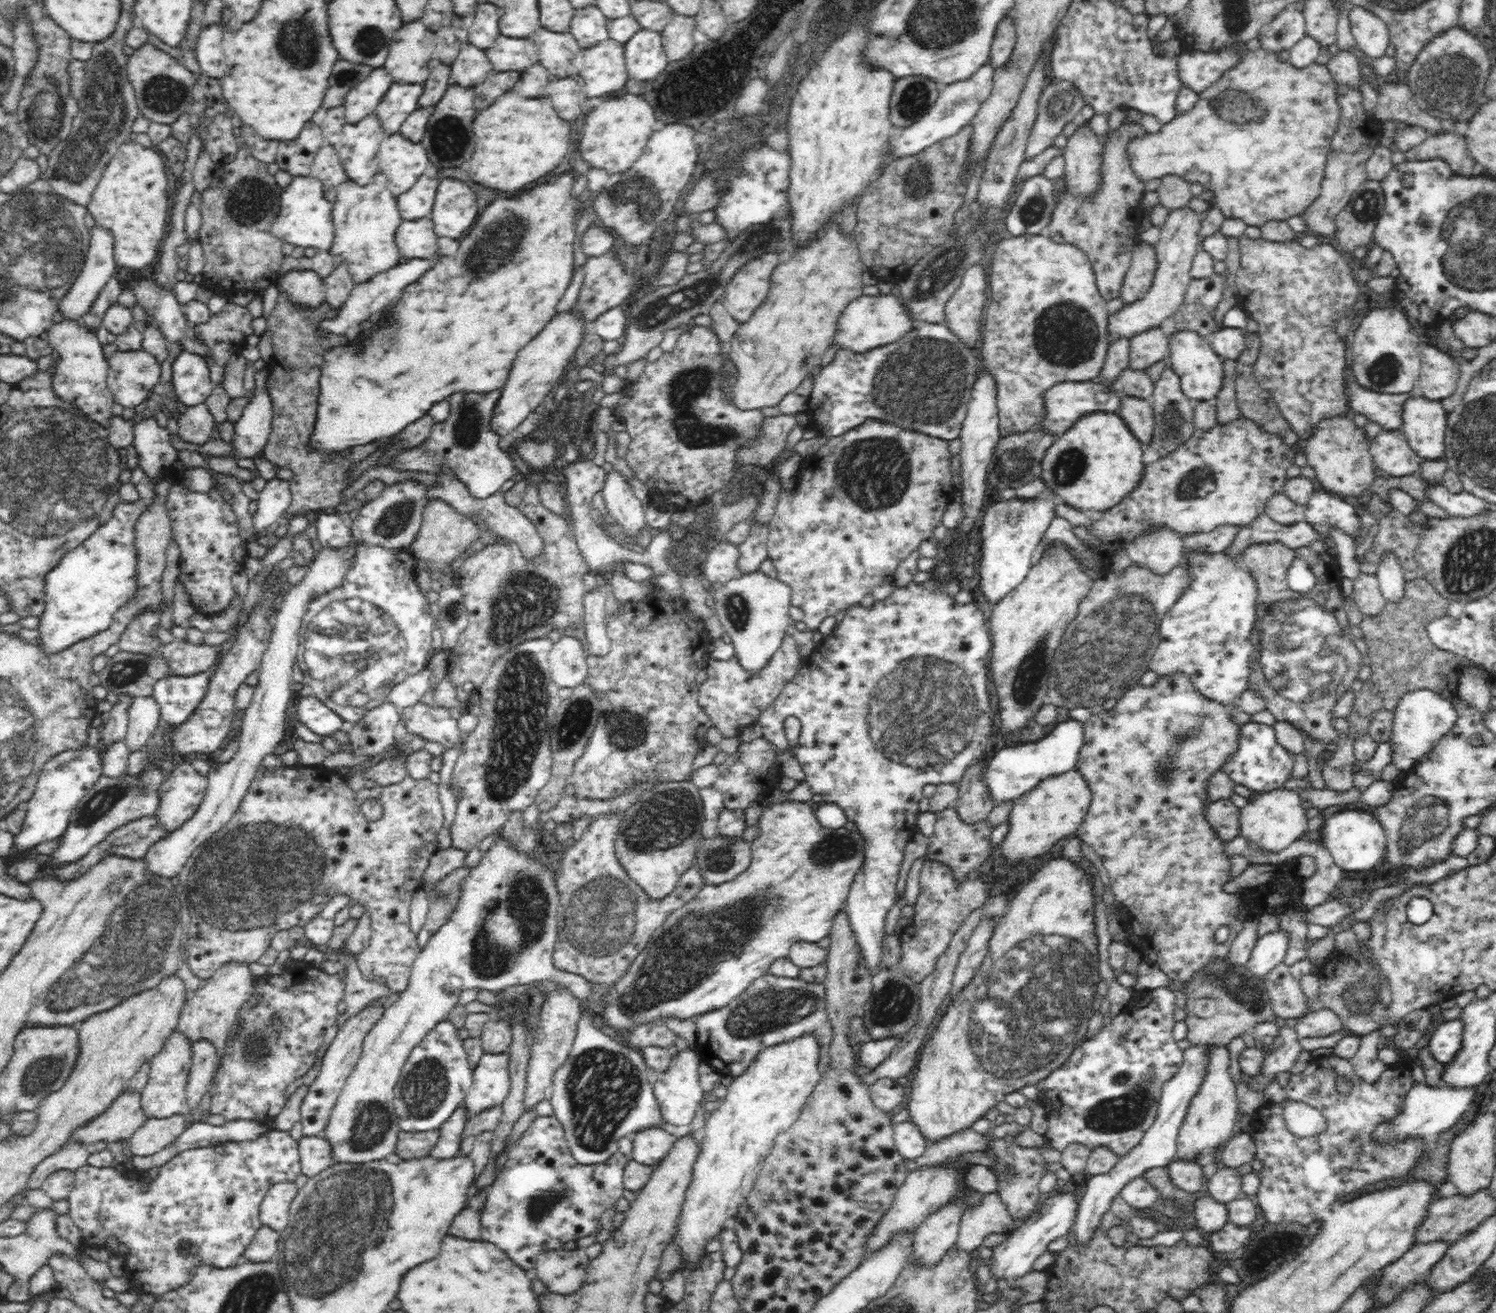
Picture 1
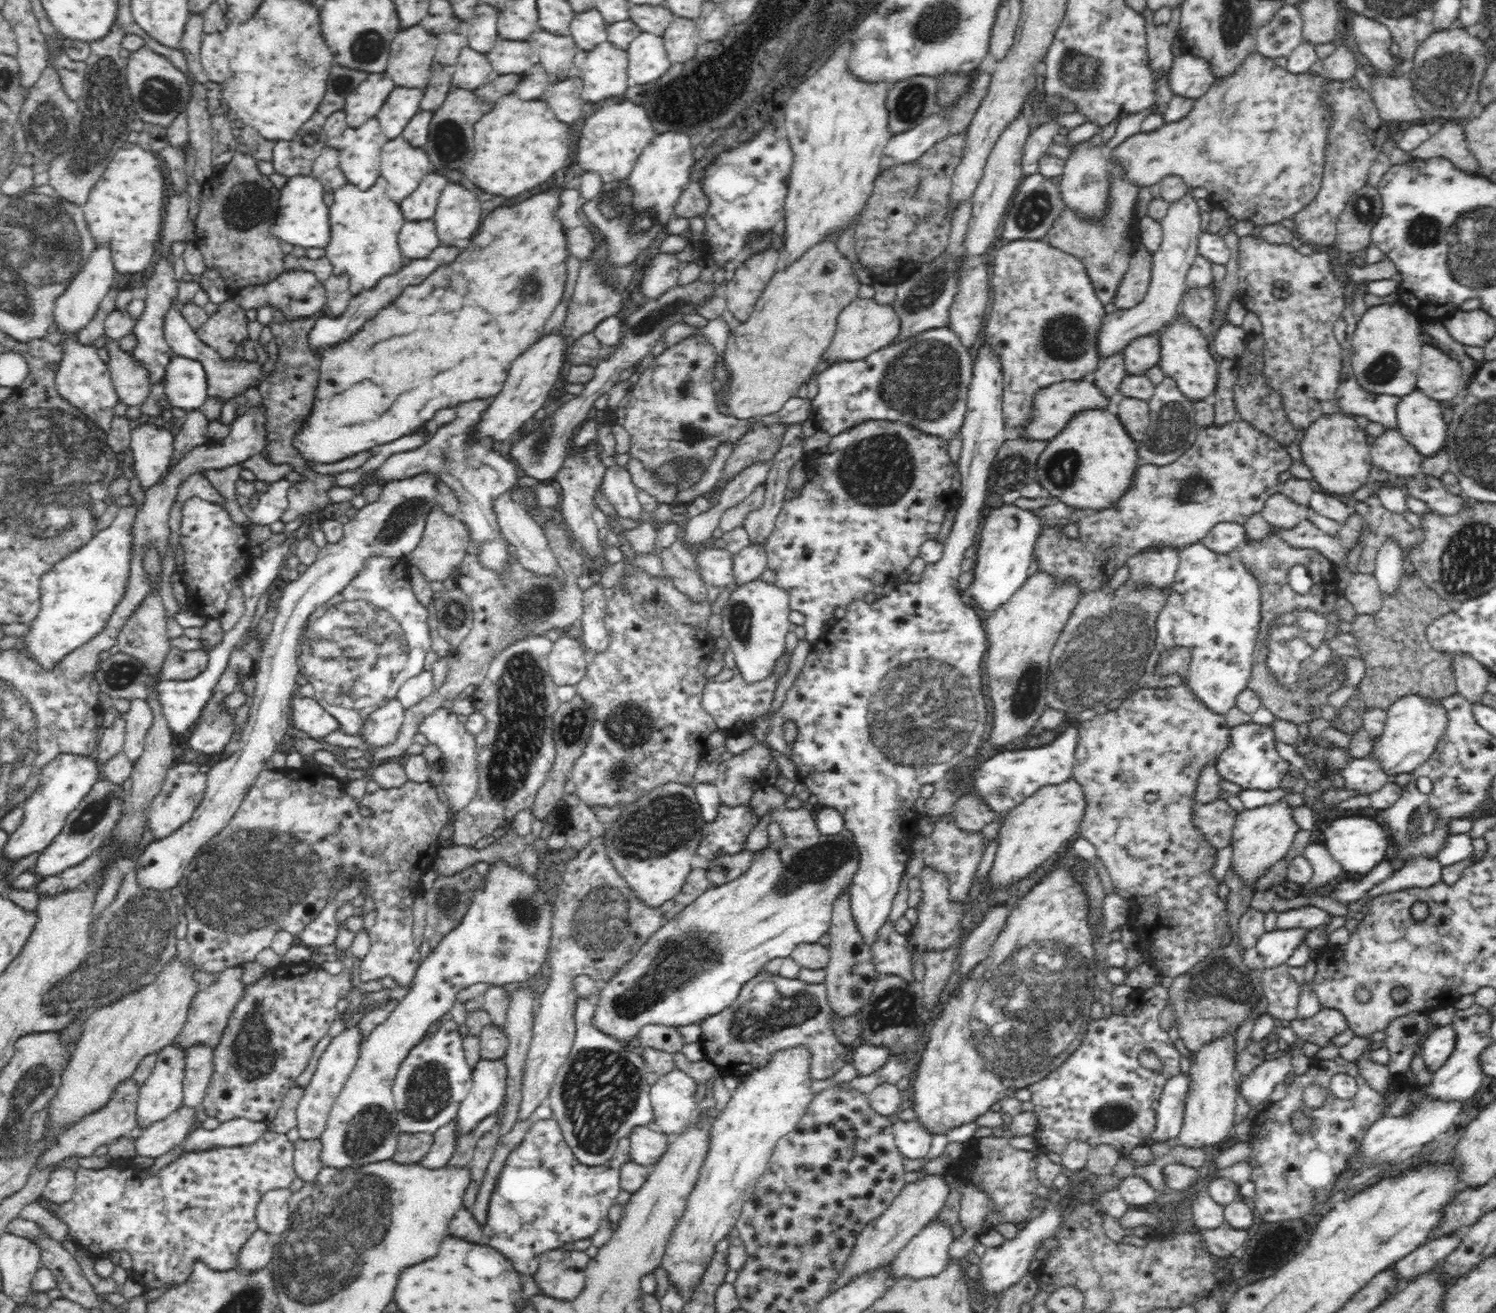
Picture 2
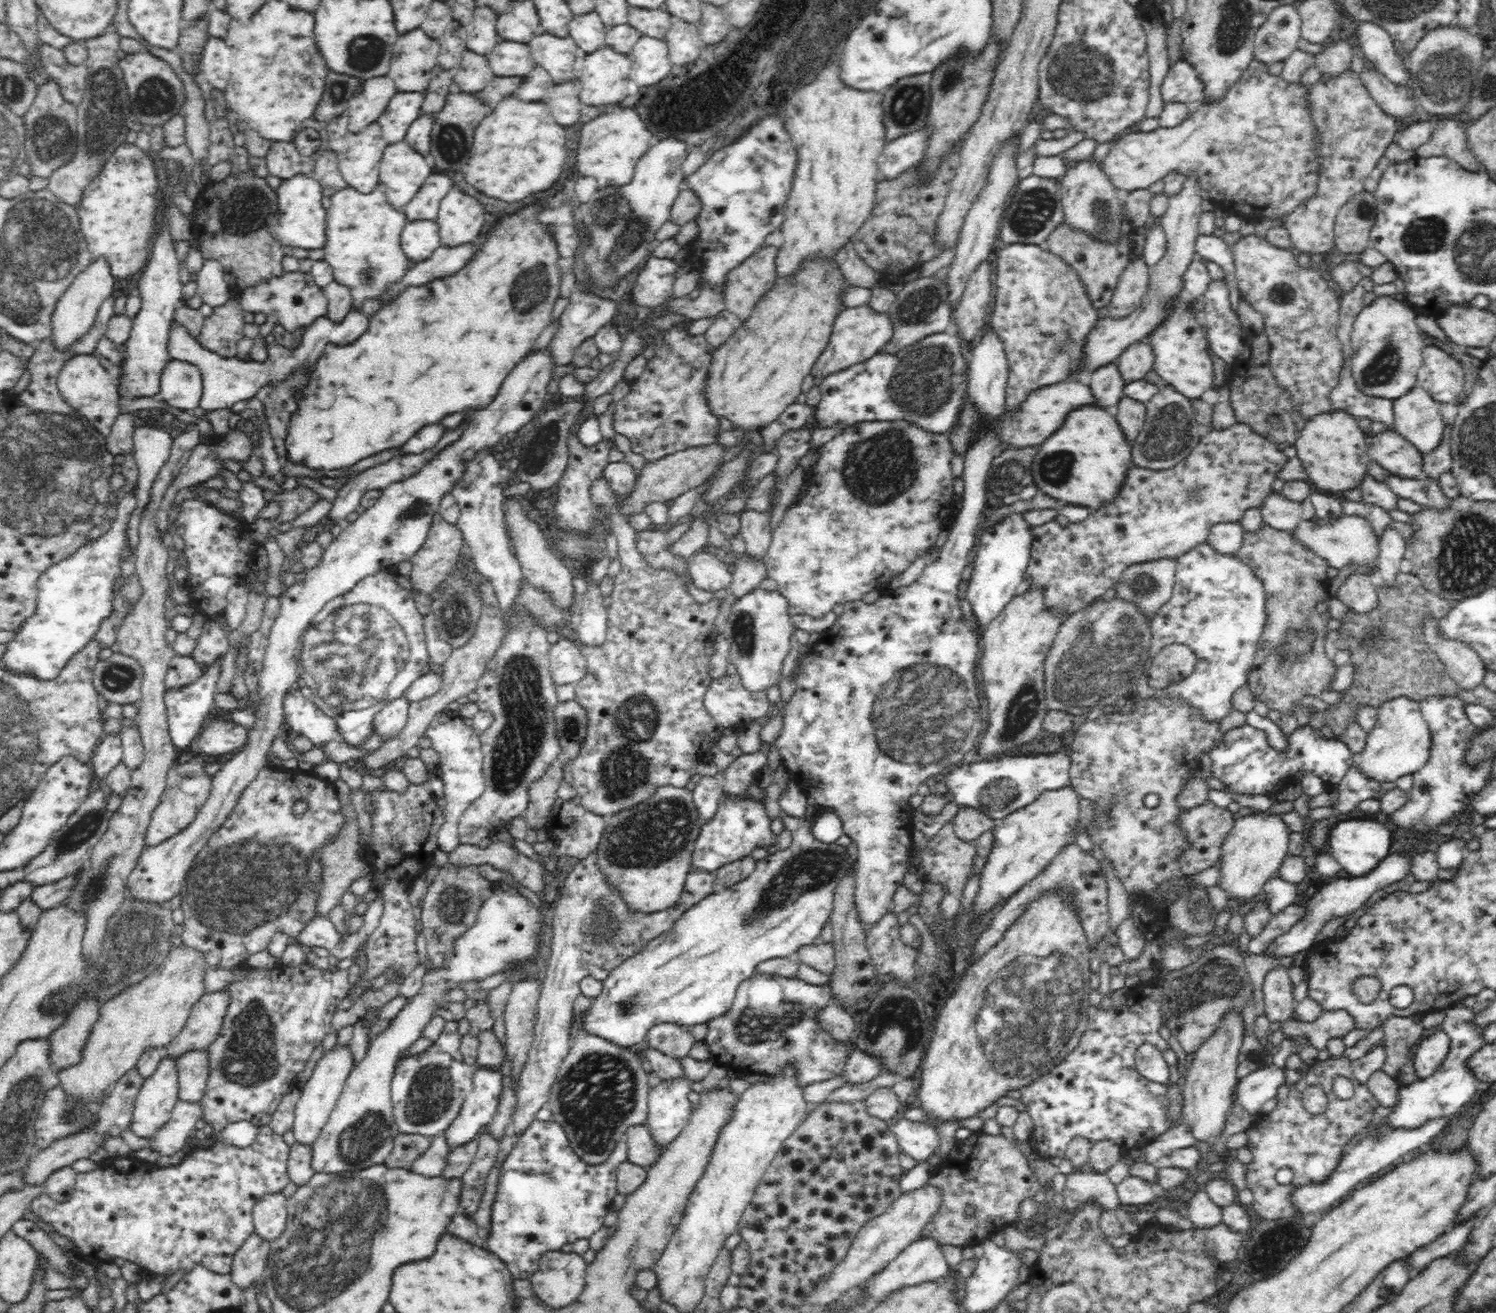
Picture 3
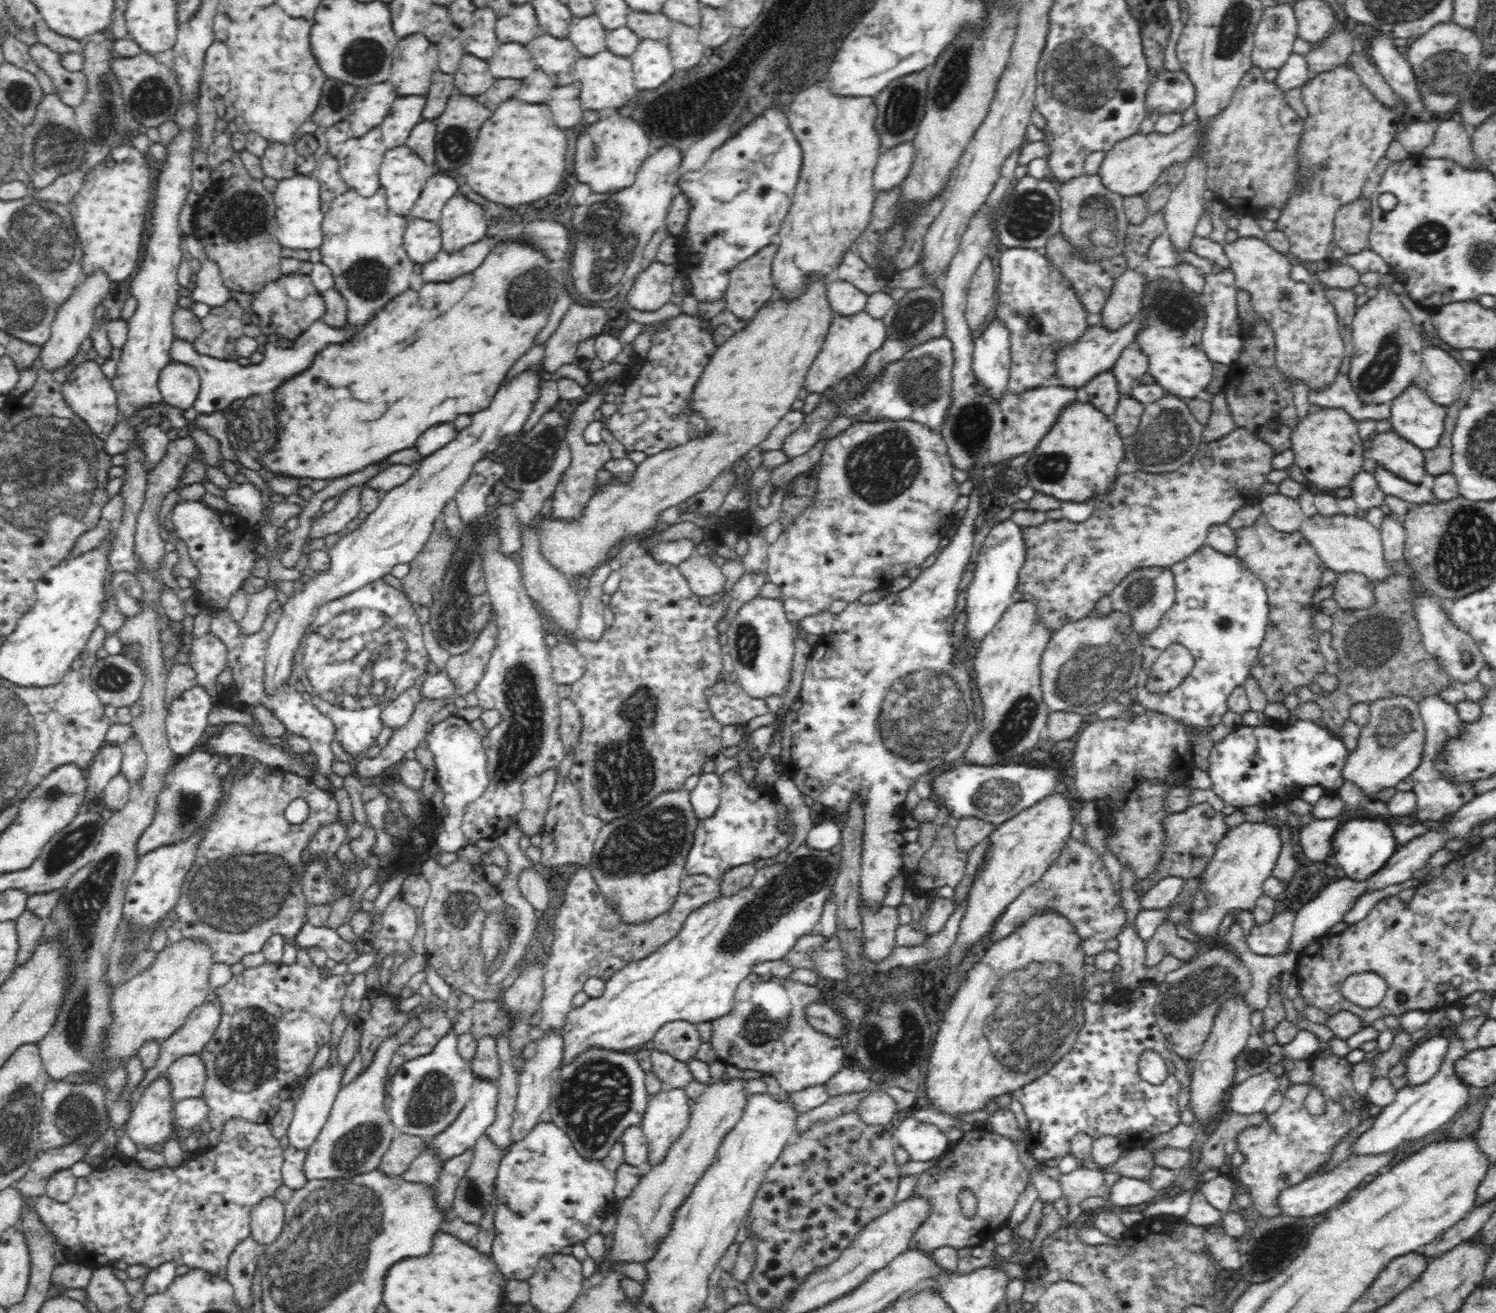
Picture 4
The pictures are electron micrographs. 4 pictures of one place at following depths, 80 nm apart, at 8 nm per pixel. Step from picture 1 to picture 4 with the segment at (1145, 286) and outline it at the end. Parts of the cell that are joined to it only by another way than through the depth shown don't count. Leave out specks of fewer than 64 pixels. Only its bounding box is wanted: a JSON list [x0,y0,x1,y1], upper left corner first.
[1100,269,1144,330]

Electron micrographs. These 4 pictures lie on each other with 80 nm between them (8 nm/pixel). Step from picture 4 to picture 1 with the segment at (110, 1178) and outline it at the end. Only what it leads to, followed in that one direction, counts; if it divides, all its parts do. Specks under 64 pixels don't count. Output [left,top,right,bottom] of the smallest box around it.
[68,1131,301,1296]

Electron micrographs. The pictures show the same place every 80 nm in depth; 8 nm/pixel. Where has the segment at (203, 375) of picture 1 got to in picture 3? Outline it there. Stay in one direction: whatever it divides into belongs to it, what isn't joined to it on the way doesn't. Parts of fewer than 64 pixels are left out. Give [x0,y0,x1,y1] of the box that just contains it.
[159,359,203,411]

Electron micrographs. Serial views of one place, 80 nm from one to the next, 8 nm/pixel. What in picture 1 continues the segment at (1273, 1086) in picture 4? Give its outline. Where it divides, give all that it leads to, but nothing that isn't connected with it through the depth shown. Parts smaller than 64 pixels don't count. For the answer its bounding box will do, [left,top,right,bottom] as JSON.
[1246,1026,1301,1095]

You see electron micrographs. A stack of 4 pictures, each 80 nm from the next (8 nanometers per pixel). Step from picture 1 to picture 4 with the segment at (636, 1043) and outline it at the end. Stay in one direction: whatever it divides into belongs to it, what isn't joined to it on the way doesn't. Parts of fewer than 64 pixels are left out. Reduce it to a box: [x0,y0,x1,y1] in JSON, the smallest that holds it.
[652,1020,702,1063]

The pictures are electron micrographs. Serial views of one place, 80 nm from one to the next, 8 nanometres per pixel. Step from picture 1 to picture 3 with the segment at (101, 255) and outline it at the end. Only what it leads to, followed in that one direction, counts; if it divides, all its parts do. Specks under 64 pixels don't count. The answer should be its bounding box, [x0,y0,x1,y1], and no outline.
[50,258,114,353]

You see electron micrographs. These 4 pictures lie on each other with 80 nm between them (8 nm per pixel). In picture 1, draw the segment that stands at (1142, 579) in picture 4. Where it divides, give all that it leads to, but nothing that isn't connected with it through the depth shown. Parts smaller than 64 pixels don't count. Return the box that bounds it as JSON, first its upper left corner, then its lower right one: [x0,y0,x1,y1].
[1126,530,1183,575]

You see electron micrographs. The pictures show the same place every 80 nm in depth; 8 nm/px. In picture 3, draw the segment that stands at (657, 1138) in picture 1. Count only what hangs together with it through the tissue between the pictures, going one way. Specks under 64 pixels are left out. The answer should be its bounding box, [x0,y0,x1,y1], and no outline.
[624,1125,661,1168]

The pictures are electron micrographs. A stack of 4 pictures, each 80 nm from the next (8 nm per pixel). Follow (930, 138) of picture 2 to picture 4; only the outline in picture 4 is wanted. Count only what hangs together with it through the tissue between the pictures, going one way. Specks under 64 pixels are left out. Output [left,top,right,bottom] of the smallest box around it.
[873,141,914,193]

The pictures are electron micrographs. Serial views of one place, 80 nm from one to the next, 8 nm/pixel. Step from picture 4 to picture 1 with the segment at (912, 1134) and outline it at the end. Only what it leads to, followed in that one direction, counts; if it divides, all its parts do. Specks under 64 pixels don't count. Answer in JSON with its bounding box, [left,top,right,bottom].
[893,1121,930,1160]

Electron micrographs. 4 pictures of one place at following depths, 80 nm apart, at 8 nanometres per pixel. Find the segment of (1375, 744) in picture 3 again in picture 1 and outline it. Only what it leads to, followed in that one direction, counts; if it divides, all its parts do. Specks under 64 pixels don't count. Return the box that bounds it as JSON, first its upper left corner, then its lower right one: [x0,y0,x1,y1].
[1386,689,1457,772]

